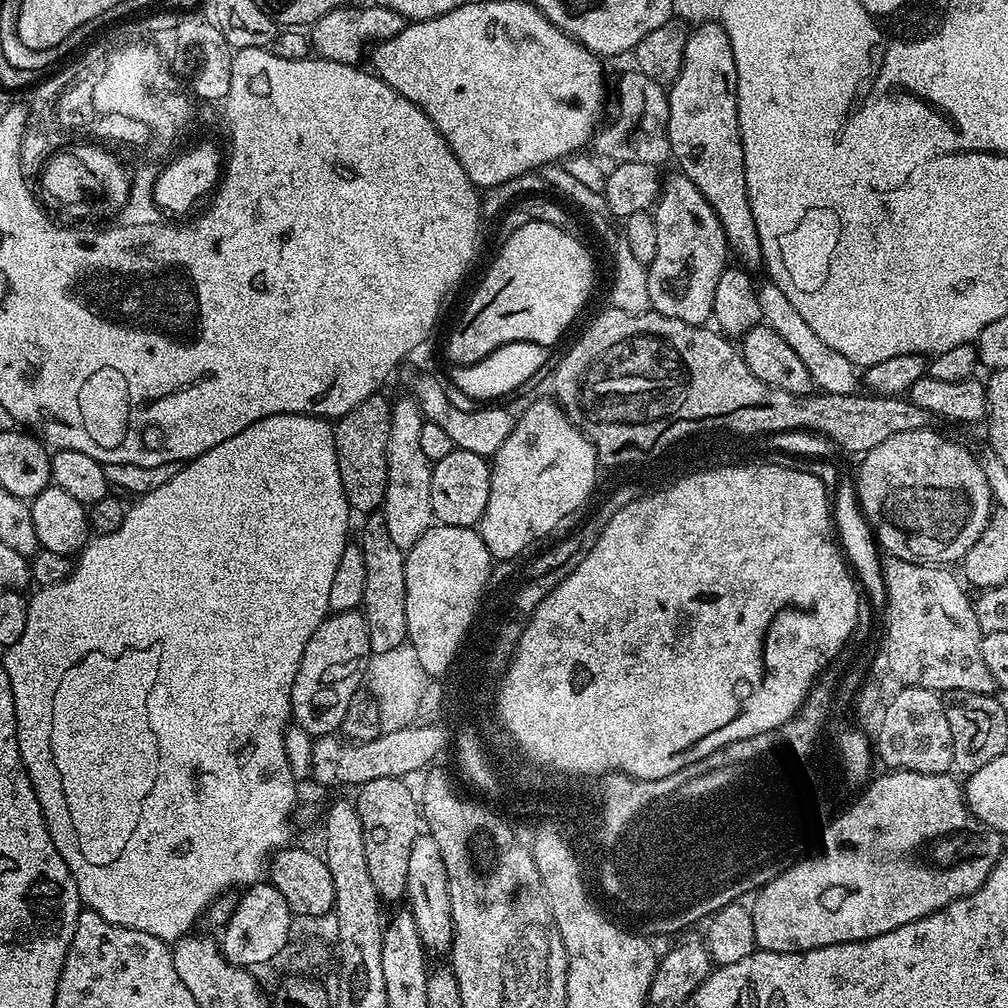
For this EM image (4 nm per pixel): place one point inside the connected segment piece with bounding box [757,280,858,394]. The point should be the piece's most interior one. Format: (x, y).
(831, 372)

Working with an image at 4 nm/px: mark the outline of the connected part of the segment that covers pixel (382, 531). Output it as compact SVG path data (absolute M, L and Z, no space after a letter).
M383 511L367 513L363 517L364 529L360 532L358 543L366 558L366 590L362 611L370 634L373 653L391 650L402 646L408 639L406 630L406 566L405 549L399 548L386 531L386 518Z

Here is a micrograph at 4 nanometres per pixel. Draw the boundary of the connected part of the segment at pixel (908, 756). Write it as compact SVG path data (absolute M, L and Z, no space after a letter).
M925 688L899 689L901 692L884 708L880 729L874 732L874 752L888 770L918 774L947 773L953 767L950 722L946 722L946 704L941 693Z

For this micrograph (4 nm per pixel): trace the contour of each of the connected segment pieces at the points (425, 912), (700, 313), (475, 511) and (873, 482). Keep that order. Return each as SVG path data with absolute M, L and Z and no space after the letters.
M429 834L416 836L414 846L410 848L410 863L406 869L406 908L414 918L414 926L418 926L425 949L429 953L447 953L452 947L450 882L447 881L442 846L438 846Z
M683 174L665 175L660 185L660 199L654 205L656 229L658 230L657 253L654 262L647 264L648 285L650 286L651 311L666 318L678 318L678 322L707 325L712 320L714 289L718 287L718 278L722 278L725 268L730 264L728 239L718 222L718 214L702 198L702 190L690 182Z
M453 447L446 458L435 461L432 466L432 477L430 478L430 506L437 524L446 526L462 526L463 528L476 528L481 518L484 517L486 502L490 502L490 478L492 469L489 461L478 454L470 454L470 450L462 450Z
M935 427L919 428L918 430L906 430L903 434L893 434L890 438L886 438L886 442L882 442L882 446L874 446L874 450L863 453L860 469L854 472L854 481L856 488L856 497L860 501L861 510L868 519L869 526L875 536L876 543L883 549L887 555L894 558L902 558L906 562L914 562L915 564L938 564L941 566L952 566L963 561L965 554L970 550L970 546L974 546L974 542L978 542L978 538L982 534L982 530L986 530L988 519L992 517L994 511L994 499L990 486L987 484L986 476L983 474L980 465L979 455L974 451L971 452L964 444L959 444L956 440L951 440L948 436L936 432Z

